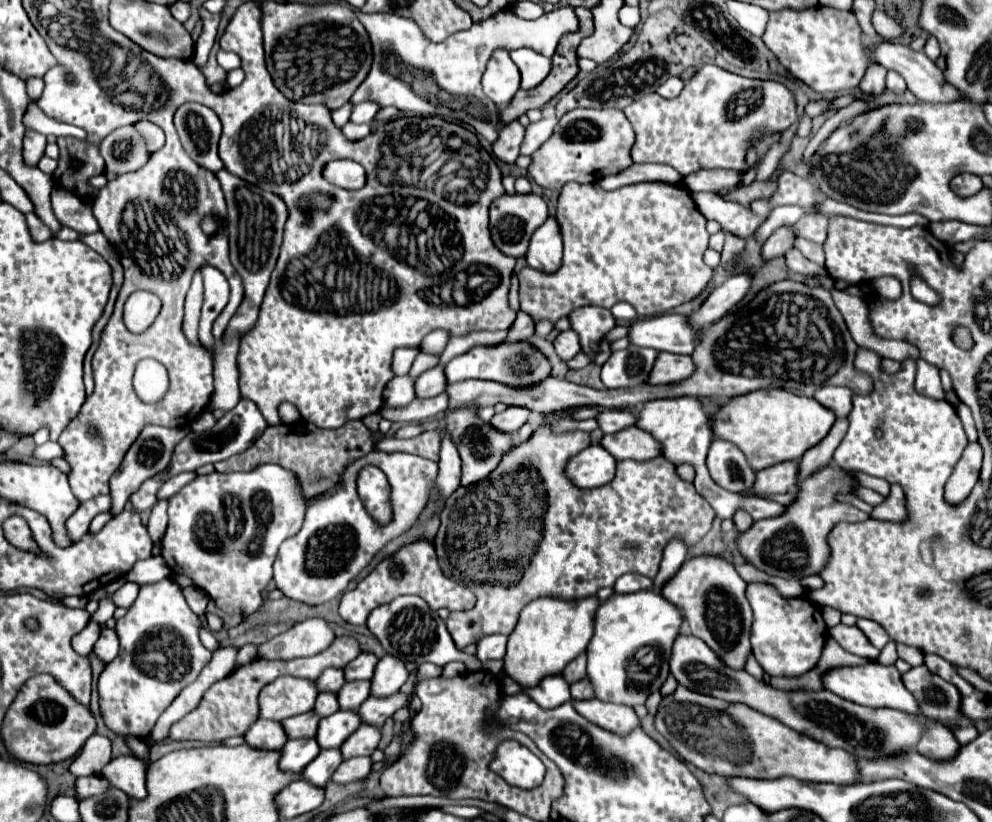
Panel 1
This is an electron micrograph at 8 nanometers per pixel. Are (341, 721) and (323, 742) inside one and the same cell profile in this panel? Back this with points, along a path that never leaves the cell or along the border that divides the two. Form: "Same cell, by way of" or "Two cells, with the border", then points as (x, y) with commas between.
Same cell, by way of (326, 742)

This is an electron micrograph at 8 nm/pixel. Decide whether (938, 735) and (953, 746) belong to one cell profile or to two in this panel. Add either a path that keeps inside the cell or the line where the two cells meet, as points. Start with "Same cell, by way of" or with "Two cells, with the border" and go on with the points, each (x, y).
Same cell, by way of (945, 744)

